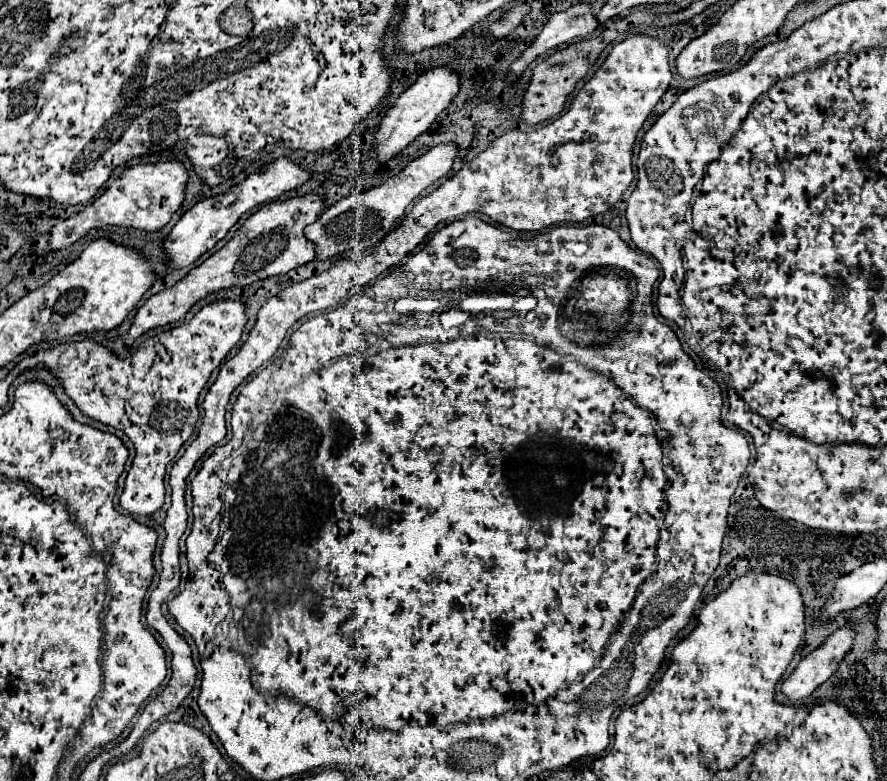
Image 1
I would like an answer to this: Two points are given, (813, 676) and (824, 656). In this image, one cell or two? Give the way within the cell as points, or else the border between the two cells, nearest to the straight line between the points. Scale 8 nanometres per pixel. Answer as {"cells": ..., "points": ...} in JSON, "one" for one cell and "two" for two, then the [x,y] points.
{"cells":"one","points":[[812,663]]}

